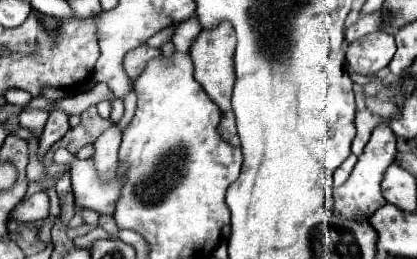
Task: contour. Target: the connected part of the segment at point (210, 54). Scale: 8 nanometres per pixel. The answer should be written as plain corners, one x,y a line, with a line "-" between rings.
222,21
212,29
202,29
200,31
200,35
192,41
190,57
192,57
192,63
194,63
194,79
202,85
202,89
208,93
208,97
222,111
222,121
218,125
218,135
226,143
230,143
232,147
240,147
240,139
238,139
238,131
236,131
236,117
234,117
232,105
230,105
232,87
234,87
234,47
236,47
234,29
228,25
228,21

